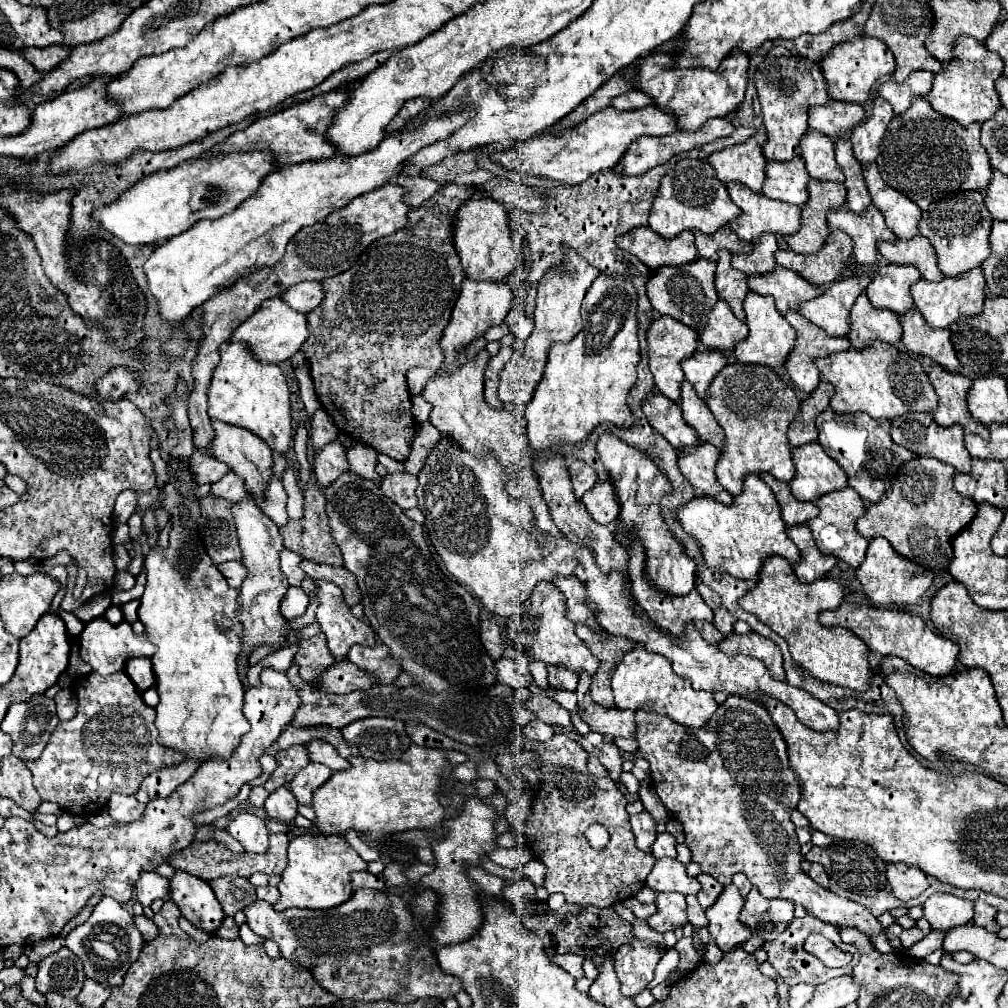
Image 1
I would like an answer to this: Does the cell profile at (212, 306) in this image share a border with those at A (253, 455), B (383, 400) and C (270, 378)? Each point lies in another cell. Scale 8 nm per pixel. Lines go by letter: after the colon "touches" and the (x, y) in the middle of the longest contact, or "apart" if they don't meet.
A: touches (212, 434)
B: touches (386, 235)
C: touches (211, 377)

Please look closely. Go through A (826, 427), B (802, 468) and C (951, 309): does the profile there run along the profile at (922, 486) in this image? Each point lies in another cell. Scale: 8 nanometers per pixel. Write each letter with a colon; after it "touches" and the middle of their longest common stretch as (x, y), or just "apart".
A: touches (892, 480)
B: apart
C: apart

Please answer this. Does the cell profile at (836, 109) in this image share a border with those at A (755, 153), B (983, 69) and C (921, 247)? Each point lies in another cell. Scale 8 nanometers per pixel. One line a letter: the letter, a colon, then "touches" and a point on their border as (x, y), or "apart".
A: apart
B: apart
C: apart

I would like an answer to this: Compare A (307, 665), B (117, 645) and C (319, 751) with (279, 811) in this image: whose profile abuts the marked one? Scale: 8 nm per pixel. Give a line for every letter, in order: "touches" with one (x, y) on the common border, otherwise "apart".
A: apart
B: apart
C: apart

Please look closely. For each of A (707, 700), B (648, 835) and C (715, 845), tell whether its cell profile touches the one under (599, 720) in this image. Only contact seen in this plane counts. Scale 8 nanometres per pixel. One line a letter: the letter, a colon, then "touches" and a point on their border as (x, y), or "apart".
A: touches (624, 708)
B: apart
C: touches (635, 723)

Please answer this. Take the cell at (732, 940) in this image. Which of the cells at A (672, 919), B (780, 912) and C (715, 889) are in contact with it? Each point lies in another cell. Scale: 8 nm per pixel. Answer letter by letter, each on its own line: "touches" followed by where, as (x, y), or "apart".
A: apart
B: touches (740, 920)
C: touches (716, 898)

